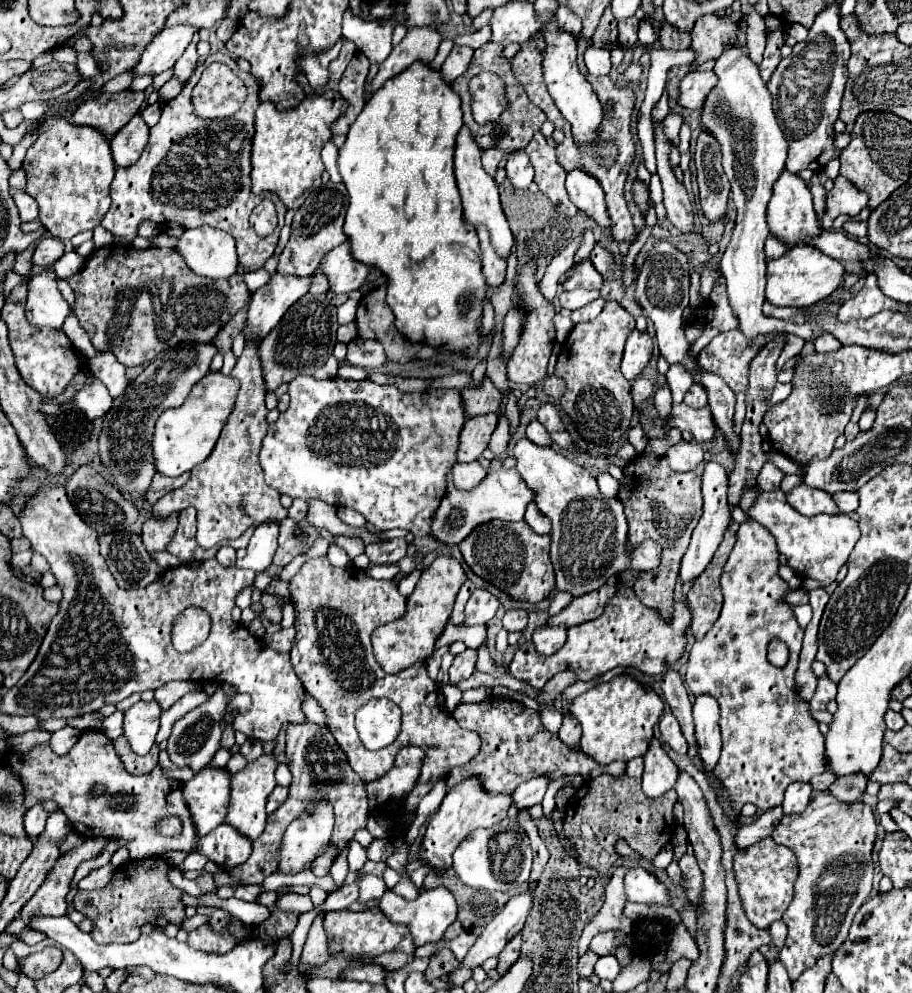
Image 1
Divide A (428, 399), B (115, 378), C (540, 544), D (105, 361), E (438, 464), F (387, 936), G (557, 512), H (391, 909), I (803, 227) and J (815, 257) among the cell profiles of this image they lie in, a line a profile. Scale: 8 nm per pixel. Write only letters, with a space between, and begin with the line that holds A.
A E
B D
C
F
G
H
I
J

